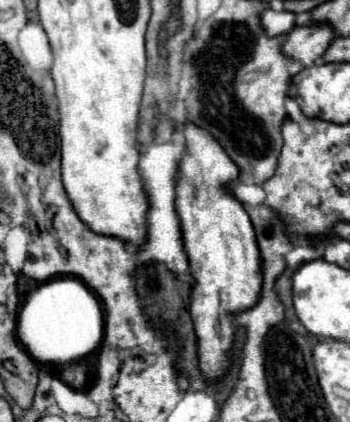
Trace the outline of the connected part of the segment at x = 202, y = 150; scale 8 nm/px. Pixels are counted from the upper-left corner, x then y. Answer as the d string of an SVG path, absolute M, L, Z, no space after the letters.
M185 125L187 153L179 163L177 213L181 219L183 247L193 275L191 317L199 339L201 371L207 379L225 373L233 341L233 315L255 305L261 291L261 257L255 231L243 205L225 191L225 183L237 179L237 167L223 147L201 127Z

